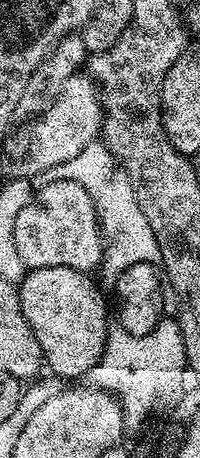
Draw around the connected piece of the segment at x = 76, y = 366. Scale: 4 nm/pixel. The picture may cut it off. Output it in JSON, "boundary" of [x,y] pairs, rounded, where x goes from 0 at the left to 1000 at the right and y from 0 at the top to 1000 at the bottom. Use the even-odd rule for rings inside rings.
{"boundary":[[[350,583],[180,585],[135,590],[90,622],[105,677],[180,745],[200,749],[225,799],[305,830],[435,821],[455,801],[510,779],[515,758],[530,755],[530,725],[550,716],[545,703],[530,703],[530,670],[445,605],[435,594]]]}

